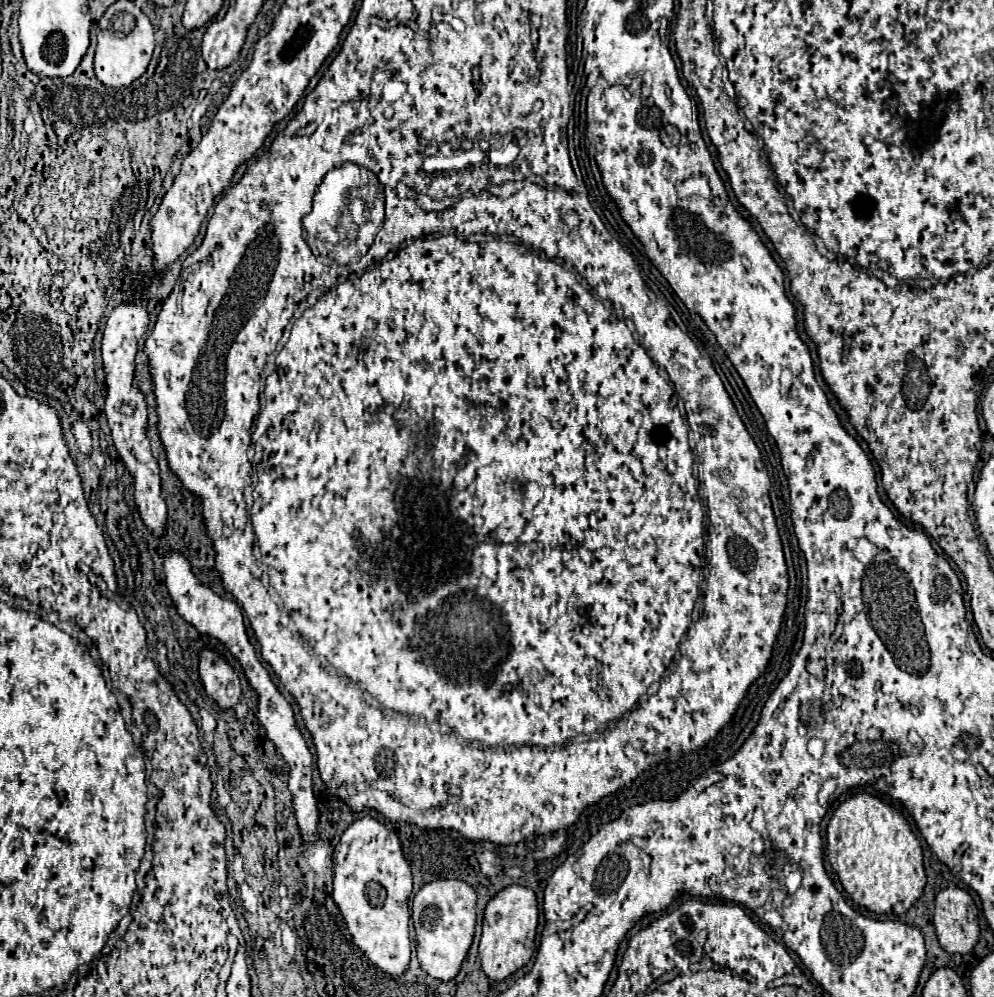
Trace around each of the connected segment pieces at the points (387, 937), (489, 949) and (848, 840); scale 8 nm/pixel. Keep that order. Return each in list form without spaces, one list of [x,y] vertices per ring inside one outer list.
[[[366,815],[354,821],[342,835],[350,843],[348,857],[334,869],[334,901],[342,911],[346,927],[366,957],[388,975],[402,975],[410,963],[408,897],[412,893],[412,873],[404,859],[398,835],[378,819]]]
[[[508,885],[502,891],[498,891],[488,901],[482,921],[482,937],[480,937],[482,971],[494,981],[502,981],[516,969],[526,965],[534,951],[536,927],[538,927],[538,901],[532,889],[524,885]]]
[[[856,793],[834,811],[826,829],[826,853],[848,897],[868,911],[906,913],[924,891],[926,873],[918,837],[902,813],[876,795]]]

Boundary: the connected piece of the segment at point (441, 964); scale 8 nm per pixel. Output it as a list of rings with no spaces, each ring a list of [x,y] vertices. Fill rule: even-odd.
[[[436,879],[426,883],[414,897],[412,921],[420,967],[434,979],[450,981],[472,945],[476,927],[476,891],[460,879]]]

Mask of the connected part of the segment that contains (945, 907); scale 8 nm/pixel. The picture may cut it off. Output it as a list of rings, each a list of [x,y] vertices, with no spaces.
[[[946,887],[936,895],[932,923],[938,941],[948,953],[970,953],[978,943],[978,917],[968,917],[972,897],[960,887]]]

